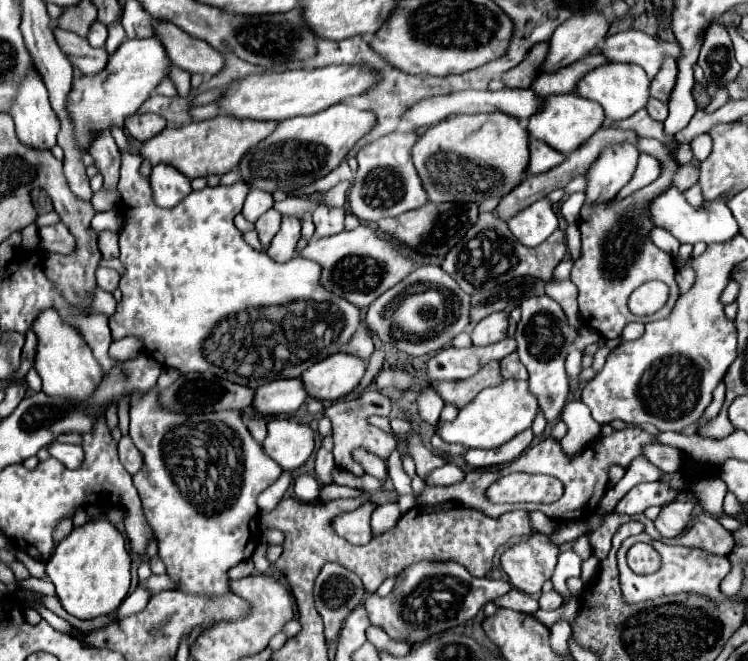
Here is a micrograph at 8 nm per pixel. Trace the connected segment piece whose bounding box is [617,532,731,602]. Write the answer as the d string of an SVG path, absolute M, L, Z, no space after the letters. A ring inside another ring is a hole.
M641 532L637 536L629 536L619 552L617 552L617 560L619 560L619 572L621 572L621 590L623 590L623 598L625 602L643 602L643 600L651 600L651 598L659 598L659 596L667 596L667 594L681 594L681 592L689 592L689 594L699 594L699 596L707 596L711 600L723 600L723 592L719 590L719 582L723 580L723 576L731 570L731 562L727 556L715 556L711 552L705 552L701 548L687 548L687 546L669 546L663 544L659 540L653 540L647 532ZM635 542L647 542L653 548L657 548L657 552L663 558L663 566L659 572L649 574L649 576L637 576L635 572L631 572L631 568L627 566L625 554L627 550L635 544Z

